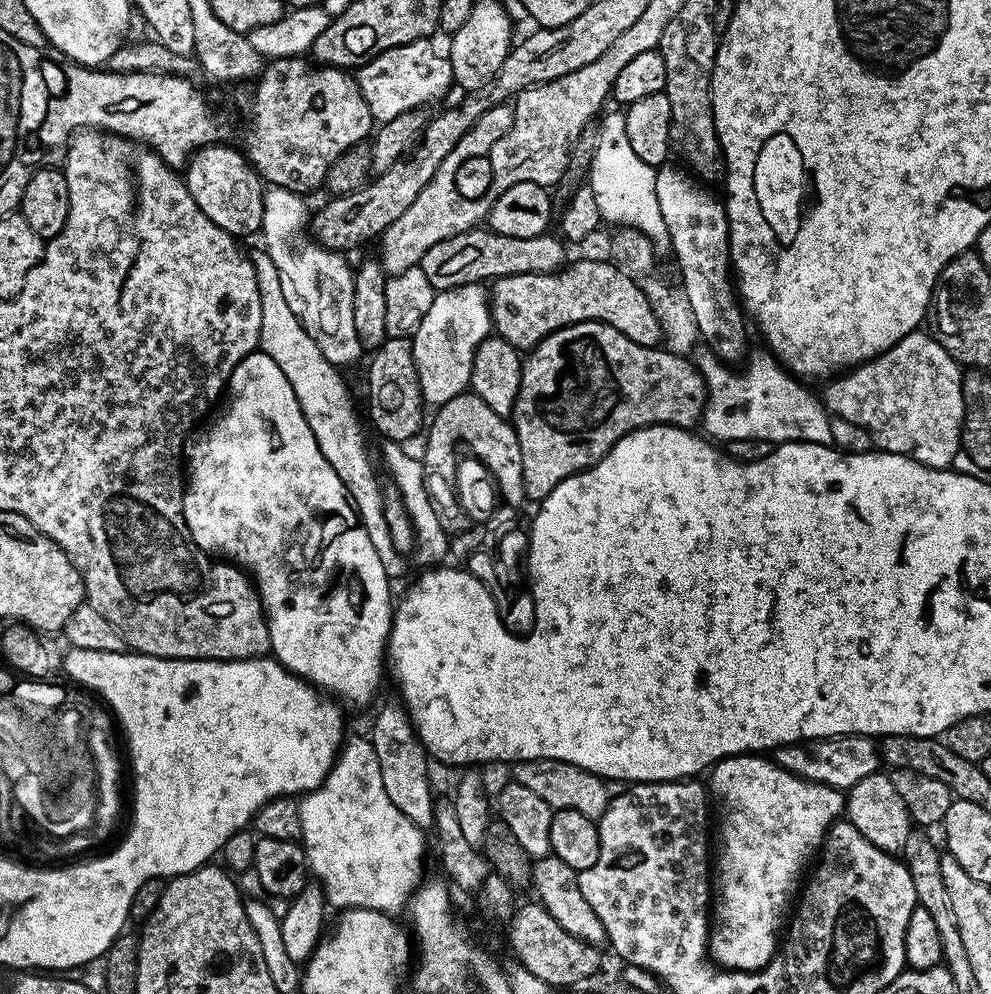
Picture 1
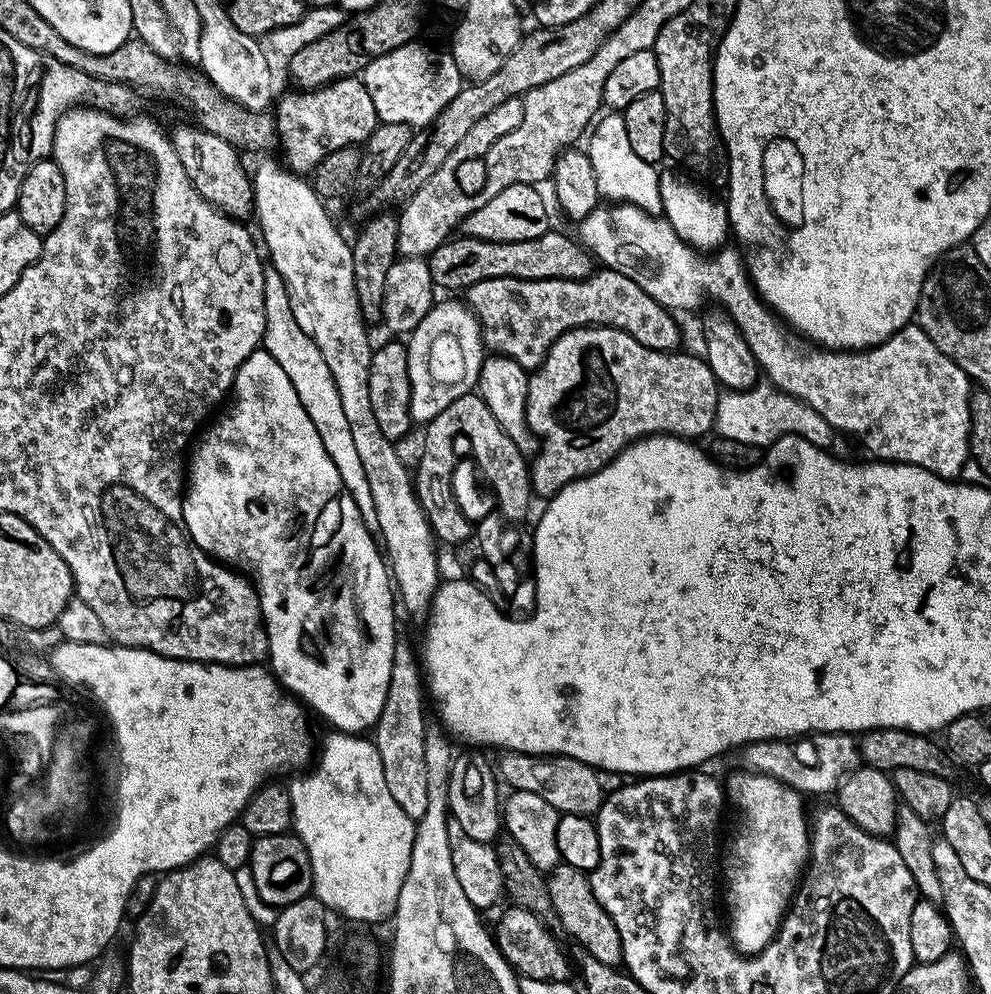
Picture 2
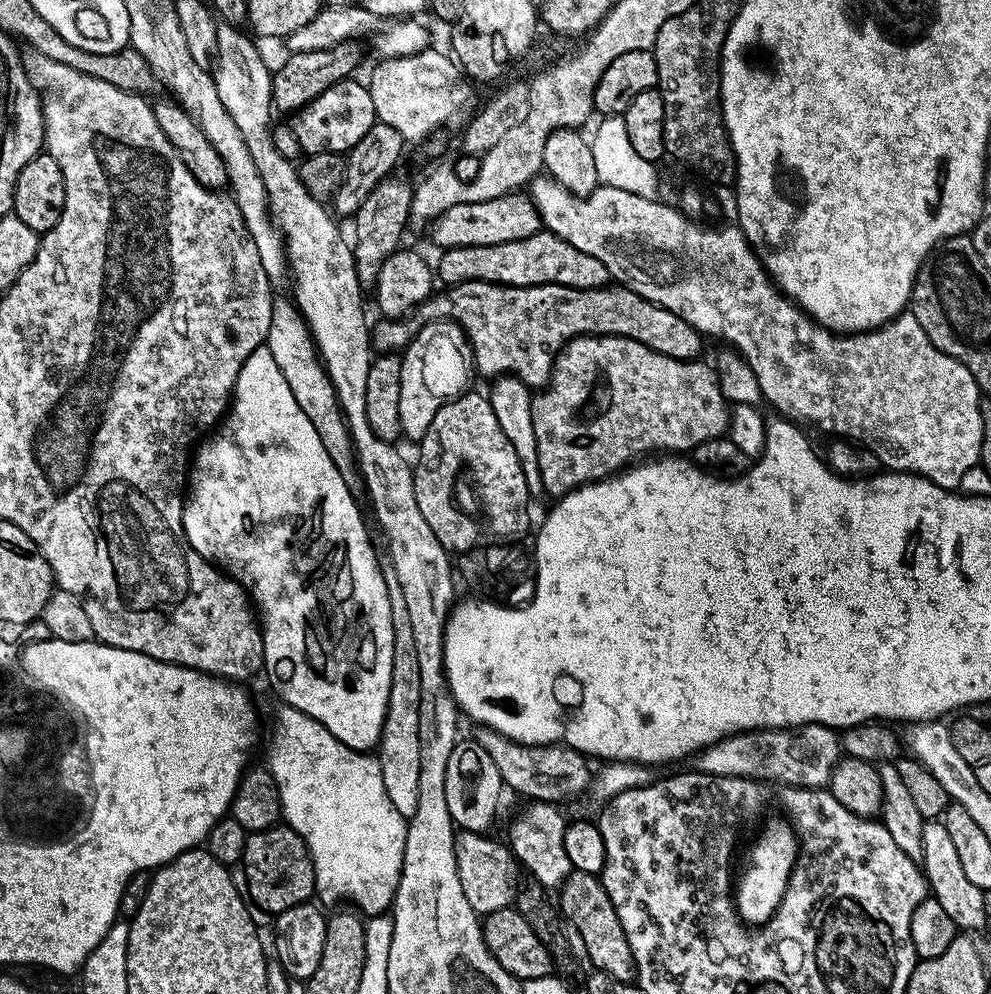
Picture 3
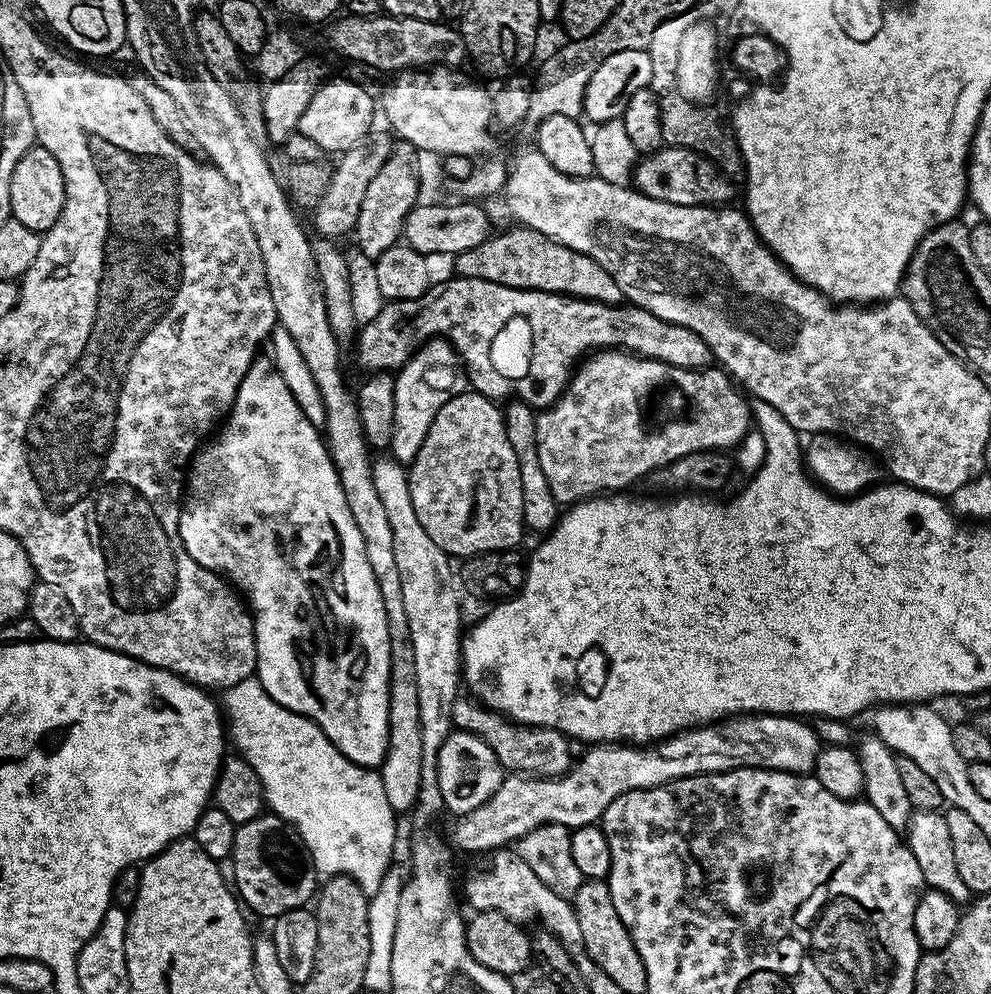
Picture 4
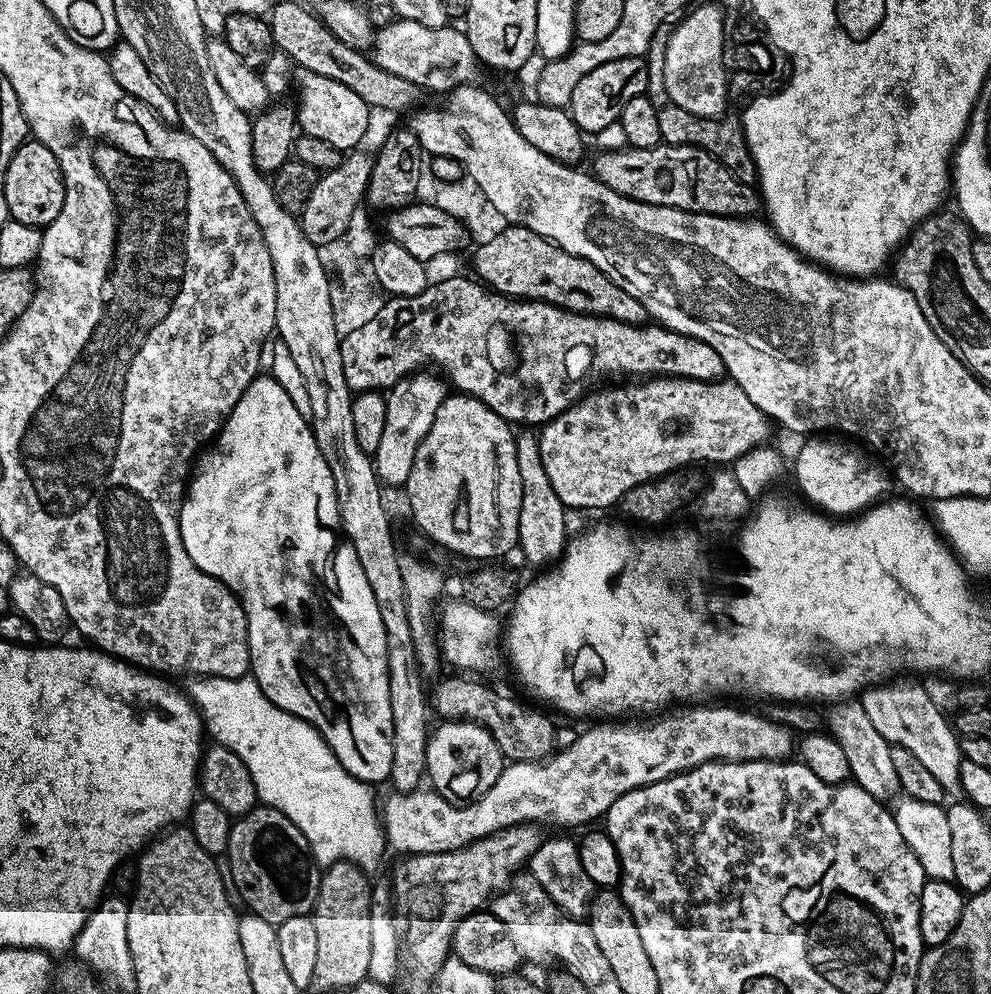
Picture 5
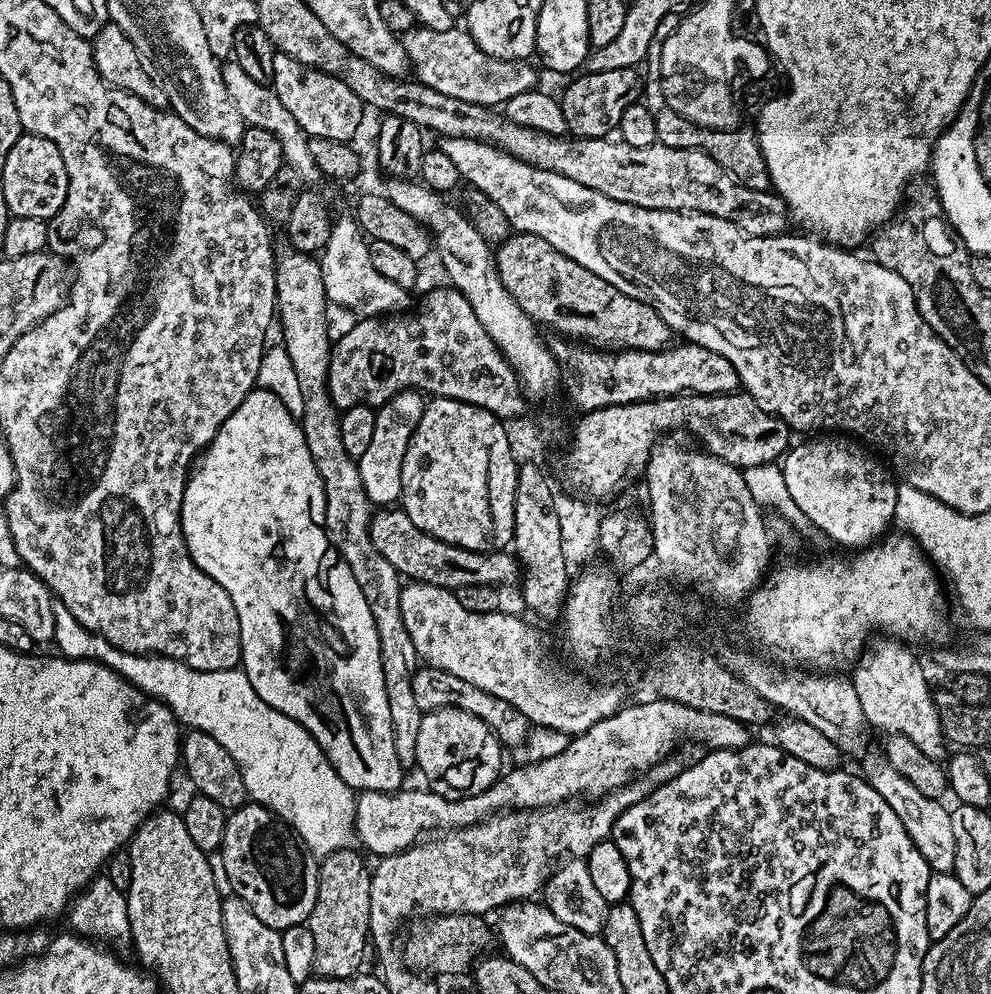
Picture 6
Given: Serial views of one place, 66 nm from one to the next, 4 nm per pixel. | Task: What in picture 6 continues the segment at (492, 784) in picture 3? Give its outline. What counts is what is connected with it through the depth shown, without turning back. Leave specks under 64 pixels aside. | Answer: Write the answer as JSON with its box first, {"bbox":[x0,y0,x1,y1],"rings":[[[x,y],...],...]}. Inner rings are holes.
{"bbox":[415,708,503,800],"rings":[[[439,708],[421,717],[415,746],[415,765],[426,777],[429,791],[441,794],[444,798],[457,800],[484,792],[500,778],[503,769],[502,751],[503,745],[492,732],[492,728],[486,726],[476,715],[468,714],[460,708]]]}

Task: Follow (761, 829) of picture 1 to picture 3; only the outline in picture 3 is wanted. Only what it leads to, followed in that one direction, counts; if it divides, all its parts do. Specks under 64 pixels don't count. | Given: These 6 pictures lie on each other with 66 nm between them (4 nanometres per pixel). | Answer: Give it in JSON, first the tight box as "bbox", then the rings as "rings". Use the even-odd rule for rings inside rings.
{"bbox":[734,819,798,926],"rings":[[[779,819],[763,821],[764,829],[761,830],[760,837],[753,842],[744,869],[738,872],[734,880],[736,913],[748,926],[763,926],[768,923],[778,910],[780,903],[784,901],[784,895],[788,889],[788,878],[796,867],[798,855],[796,832],[787,819]]]}

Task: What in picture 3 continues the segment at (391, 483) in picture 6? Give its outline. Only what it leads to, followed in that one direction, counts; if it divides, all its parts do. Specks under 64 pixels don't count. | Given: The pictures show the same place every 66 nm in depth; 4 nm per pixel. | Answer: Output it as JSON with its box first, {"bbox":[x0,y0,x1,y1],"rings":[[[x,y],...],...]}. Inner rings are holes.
{"bbox":[398,320,474,442],"rings":[[[432,320],[429,324],[419,325],[416,336],[400,356],[402,366],[402,390],[398,401],[400,430],[406,441],[418,442],[430,430],[434,414],[442,410],[457,396],[469,391],[468,384],[474,377],[472,348],[468,336],[452,320]]]}

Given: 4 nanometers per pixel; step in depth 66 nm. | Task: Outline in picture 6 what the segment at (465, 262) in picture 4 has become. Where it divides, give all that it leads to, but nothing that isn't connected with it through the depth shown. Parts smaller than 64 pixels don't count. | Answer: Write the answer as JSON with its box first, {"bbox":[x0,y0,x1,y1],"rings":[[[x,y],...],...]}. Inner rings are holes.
{"bbox":[494,232,674,352],"rings":[[[529,232],[509,235],[495,249],[494,259],[501,282],[514,302],[539,325],[545,324],[564,336],[589,340],[589,345],[604,350],[659,352],[669,347],[674,333],[646,302],[622,294],[618,286],[610,286],[606,278],[598,278],[586,266],[578,266],[574,258],[566,258],[550,242]]]}

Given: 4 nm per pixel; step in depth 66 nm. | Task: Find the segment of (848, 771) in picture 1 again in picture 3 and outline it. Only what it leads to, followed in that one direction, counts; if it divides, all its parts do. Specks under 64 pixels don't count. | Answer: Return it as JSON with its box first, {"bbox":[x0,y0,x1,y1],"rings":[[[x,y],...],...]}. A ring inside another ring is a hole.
{"bbox":[699,724,842,788],"rings":[[[804,724],[801,728],[760,728],[757,732],[736,732],[733,736],[724,736],[716,744],[699,753],[699,771],[711,776],[733,776],[747,780],[759,780],[769,785],[780,784],[784,788],[824,788],[832,771],[842,759],[840,738],[837,729],[821,724]]]}

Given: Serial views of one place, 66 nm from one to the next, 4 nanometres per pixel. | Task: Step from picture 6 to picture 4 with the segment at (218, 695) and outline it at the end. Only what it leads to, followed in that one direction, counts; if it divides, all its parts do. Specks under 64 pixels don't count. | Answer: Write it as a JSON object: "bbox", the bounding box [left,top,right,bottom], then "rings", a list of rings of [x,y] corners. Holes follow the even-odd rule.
{"bbox":[222,678,398,897],"rings":[[[255,678],[223,689],[222,696],[226,732],[231,743],[232,740],[236,743],[235,751],[254,766],[254,774],[258,774],[262,782],[265,805],[299,832],[302,842],[308,847],[317,877],[349,876],[356,880],[367,897],[373,896],[394,859],[392,851],[396,848],[398,820],[398,813],[386,799],[379,771],[350,762],[350,758],[337,750],[334,742],[326,738],[313,720],[307,720],[302,714],[274,702]]]}

